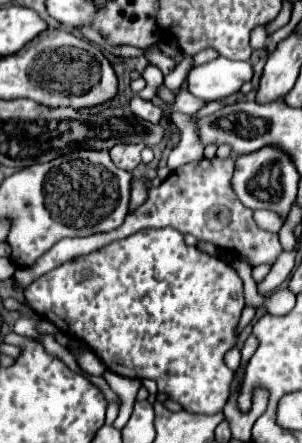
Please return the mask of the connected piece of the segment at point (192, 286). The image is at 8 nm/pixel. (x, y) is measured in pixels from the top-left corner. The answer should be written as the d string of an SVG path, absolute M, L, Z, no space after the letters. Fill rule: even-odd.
M173 228L139 230L101 250L71 258L27 286L25 298L39 316L53 322L61 332L83 340L107 370L127 378L155 380L159 392L165 392L187 412L217 414L223 410L233 380L223 356L237 344L237 326L245 308L243 282L223 258L187 246L181 232Z

